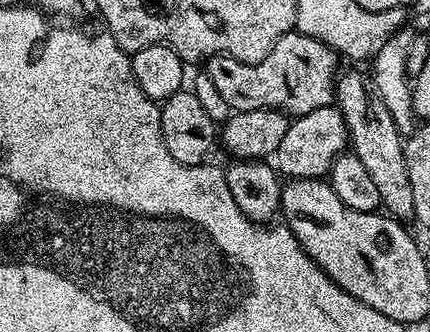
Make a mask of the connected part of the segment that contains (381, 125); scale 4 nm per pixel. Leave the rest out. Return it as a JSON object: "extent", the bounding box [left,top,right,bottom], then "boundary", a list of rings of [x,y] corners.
{"extent":[335,71,414,221],"boundary":[[[345,71],[336,78],[335,98],[339,101],[347,99],[343,120],[347,126],[350,150],[365,165],[369,177],[373,177],[379,202],[386,214],[400,221],[414,220],[413,185],[409,185],[409,169],[403,152],[405,143],[399,126],[393,121],[389,109],[385,109],[385,101],[381,101],[375,92],[372,80],[364,72],[363,76],[359,71]]]}

